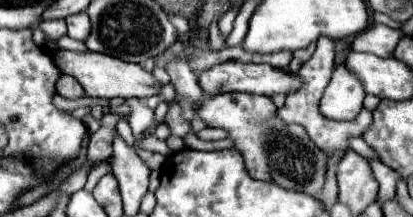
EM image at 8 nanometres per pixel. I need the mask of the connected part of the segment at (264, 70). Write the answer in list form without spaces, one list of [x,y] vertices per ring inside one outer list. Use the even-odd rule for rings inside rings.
[[[227,62],[227,64],[219,64],[213,66],[207,72],[199,72],[197,74],[199,84],[203,88],[203,92],[207,94],[225,94],[225,92],[251,92],[251,94],[263,94],[263,96],[275,96],[275,94],[289,94],[295,92],[303,86],[303,80],[287,70],[281,68],[273,68],[269,64],[239,64],[239,62]]]

